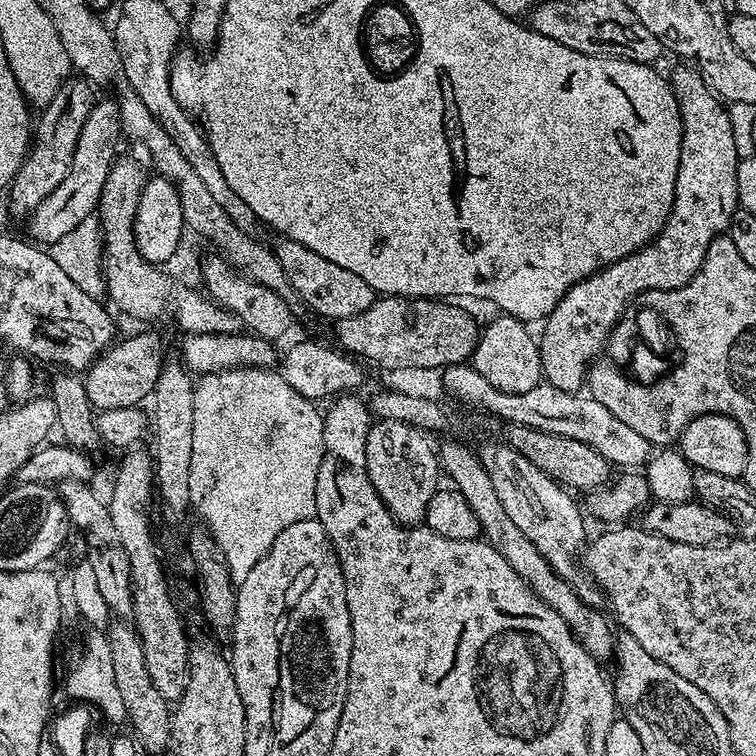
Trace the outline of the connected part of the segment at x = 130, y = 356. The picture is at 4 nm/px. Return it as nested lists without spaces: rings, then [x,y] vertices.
[[[152,332],[128,336],[121,344],[113,342],[83,373],[86,398],[90,398],[96,410],[118,410],[143,405],[152,395],[165,359],[164,344]]]

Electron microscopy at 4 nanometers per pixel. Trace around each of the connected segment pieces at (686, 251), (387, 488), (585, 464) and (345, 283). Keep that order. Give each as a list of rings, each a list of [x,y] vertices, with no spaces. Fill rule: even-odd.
[[[696,74],[689,80],[684,76],[674,80],[675,91],[685,92],[688,96],[679,97],[682,122],[680,165],[674,182],[672,213],[663,230],[651,244],[578,281],[542,321],[544,329],[538,332],[540,371],[543,379],[558,390],[580,392],[585,387],[588,367],[601,355],[612,327],[620,320],[620,307],[631,296],[649,290],[686,286],[694,274],[698,274],[710,242],[731,229],[734,214],[740,208],[738,165],[741,158],[734,147],[728,108],[715,95],[692,96],[701,84],[701,77]]]
[[[382,420],[373,423],[366,442],[366,466],[370,482],[376,487],[390,514],[405,526],[416,526],[423,521],[426,506],[436,493],[442,469],[437,453],[428,445],[429,437],[421,429],[402,422]]]
[[[509,424],[503,430],[505,431],[503,439],[514,450],[518,450],[522,458],[534,462],[538,470],[542,470],[551,480],[569,490],[591,494],[597,488],[605,487],[613,475],[613,465],[609,464],[606,458],[602,458],[598,450],[586,446],[586,442],[577,442],[574,438],[562,438],[562,434],[546,434],[546,430],[534,430],[530,426],[517,424]]]
[[[283,238],[277,241],[277,244],[274,244],[276,257],[278,262],[282,262],[282,270],[290,286],[294,286],[299,303],[301,305],[304,303],[310,311],[325,316],[329,322],[362,314],[362,310],[370,310],[370,306],[378,299],[378,293],[370,286],[366,286],[366,282],[362,282],[358,274],[330,262],[330,258],[322,258],[322,254],[314,254],[310,246],[302,246],[302,242]]]

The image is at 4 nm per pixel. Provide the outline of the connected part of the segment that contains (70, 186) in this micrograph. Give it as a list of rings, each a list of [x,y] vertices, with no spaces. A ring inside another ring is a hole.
[[[112,98],[110,100],[97,99],[82,126],[82,134],[78,134],[78,142],[72,155],[72,166],[66,178],[62,178],[62,182],[58,182],[58,186],[54,186],[54,190],[50,190],[50,194],[46,194],[46,198],[42,198],[42,202],[27,217],[29,232],[27,235],[33,241],[44,246],[57,244],[70,230],[74,230],[82,221],[89,219],[97,211],[102,186],[118,156],[116,143],[121,140],[117,101]]]

